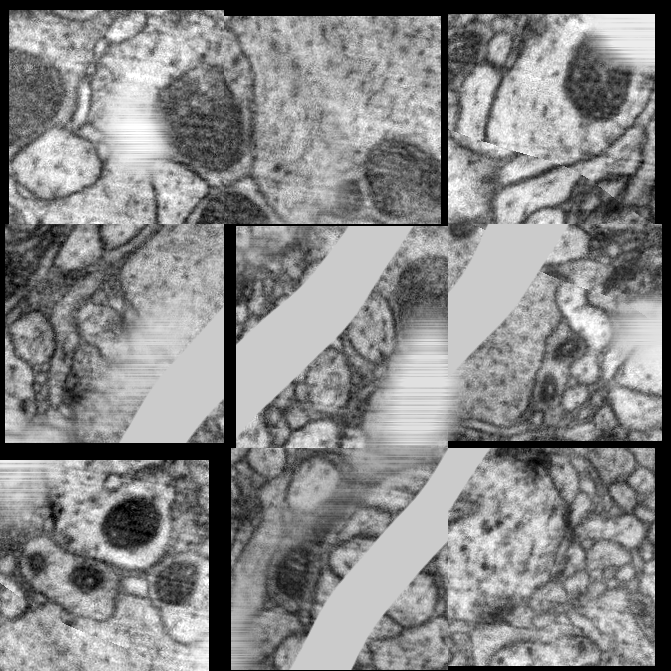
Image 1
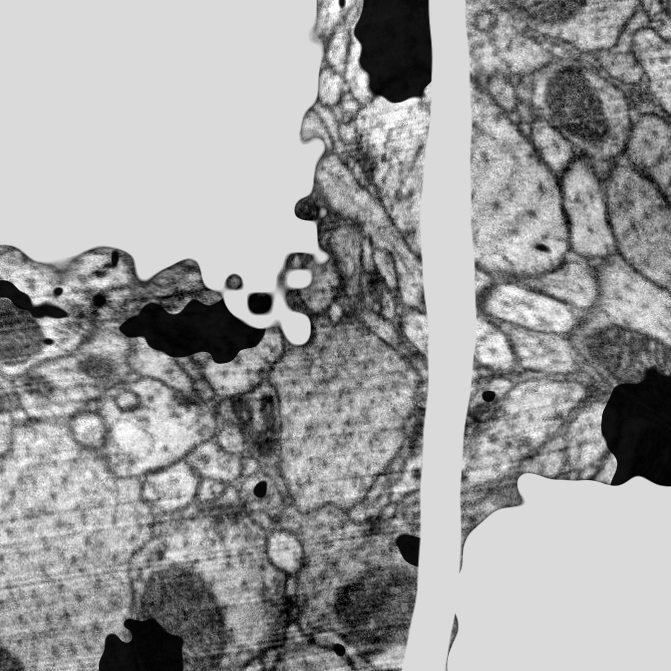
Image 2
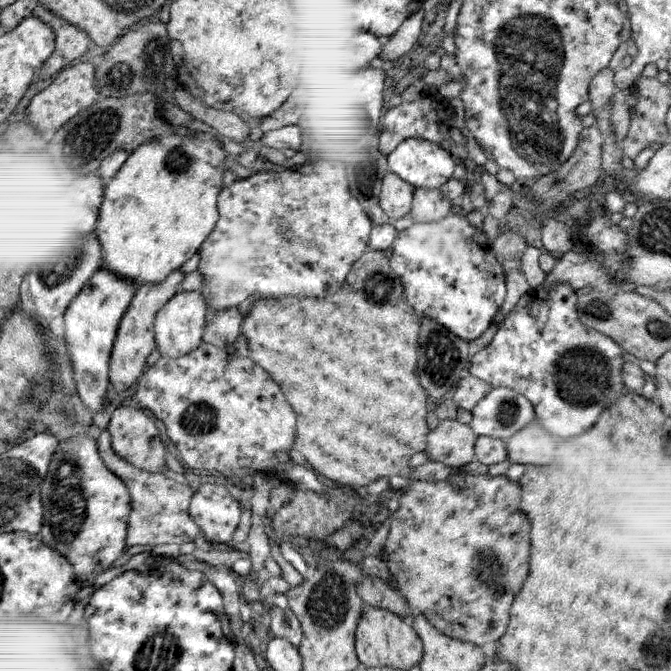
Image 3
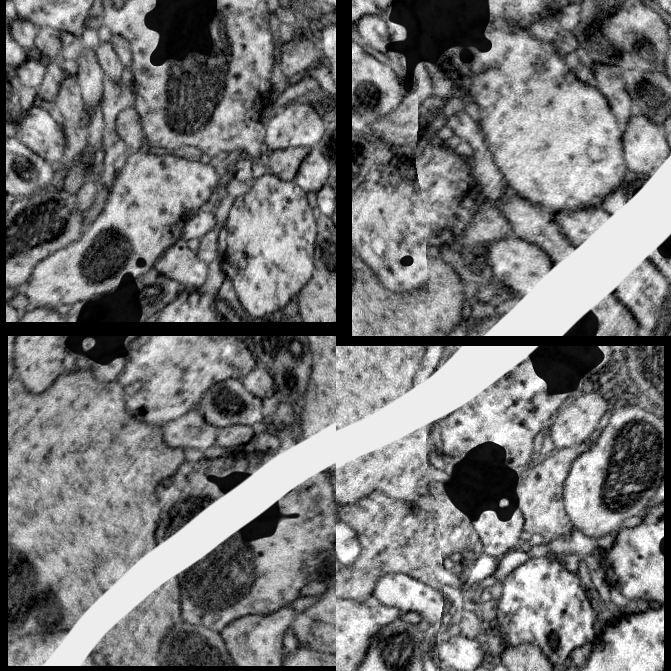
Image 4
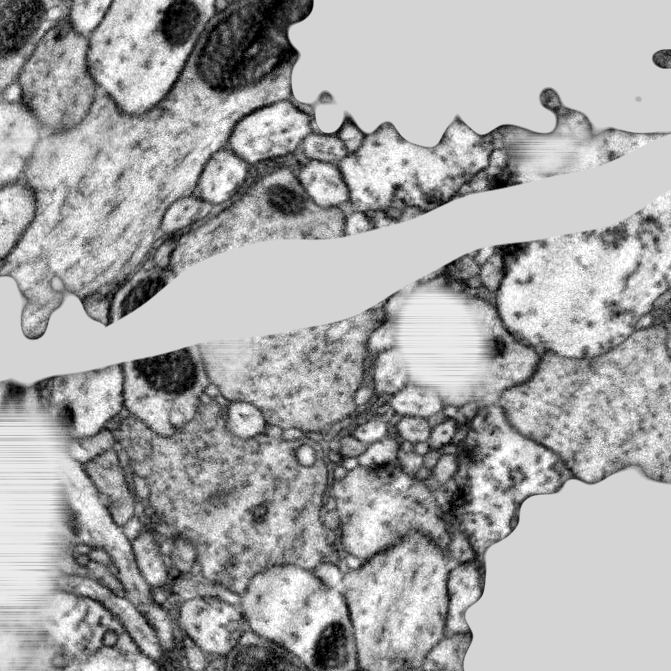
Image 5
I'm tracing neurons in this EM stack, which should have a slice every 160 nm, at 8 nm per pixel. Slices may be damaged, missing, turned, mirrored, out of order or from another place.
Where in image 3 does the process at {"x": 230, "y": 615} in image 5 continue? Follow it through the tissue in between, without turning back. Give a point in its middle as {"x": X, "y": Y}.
{"x": 215, "y": 510}

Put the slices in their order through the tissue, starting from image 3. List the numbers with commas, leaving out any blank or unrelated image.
3, 4, 2, 1, 5

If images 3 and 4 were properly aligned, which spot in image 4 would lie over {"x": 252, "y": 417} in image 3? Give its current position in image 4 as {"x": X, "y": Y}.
{"x": 460, "y": 428}

